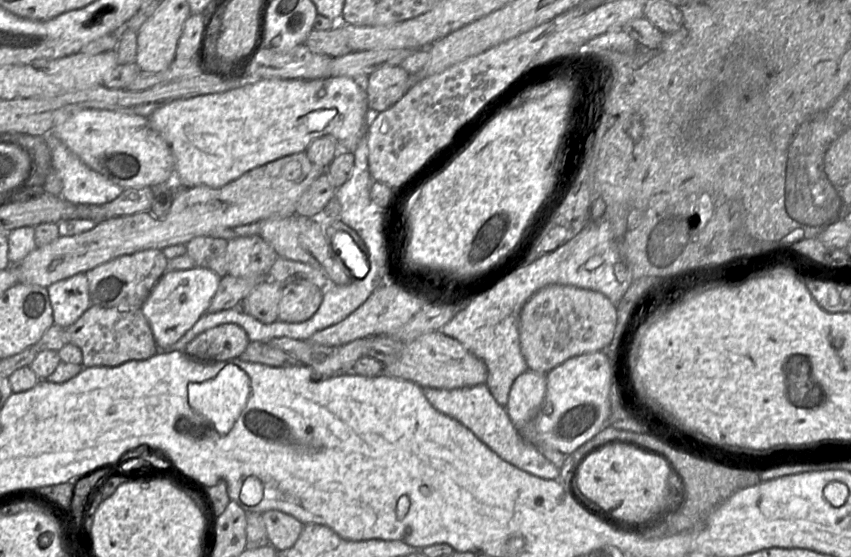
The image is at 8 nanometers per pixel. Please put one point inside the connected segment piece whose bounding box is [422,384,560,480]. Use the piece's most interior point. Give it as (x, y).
(474, 407)

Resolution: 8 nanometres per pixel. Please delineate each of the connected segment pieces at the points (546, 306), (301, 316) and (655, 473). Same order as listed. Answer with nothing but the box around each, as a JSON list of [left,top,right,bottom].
[[519,284,616,373],[278,283,323,323],[575,445,667,521]]

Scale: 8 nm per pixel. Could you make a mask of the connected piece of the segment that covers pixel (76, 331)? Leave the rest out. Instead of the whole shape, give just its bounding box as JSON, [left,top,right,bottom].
[65,305,159,368]

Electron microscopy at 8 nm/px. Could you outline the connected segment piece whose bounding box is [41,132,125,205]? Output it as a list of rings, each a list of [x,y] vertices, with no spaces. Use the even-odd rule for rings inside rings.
[[[52,132],[44,134],[43,141],[47,145],[52,159],[52,169],[62,181],[61,197],[73,204],[102,205],[116,199],[125,189],[87,166],[78,156]]]

